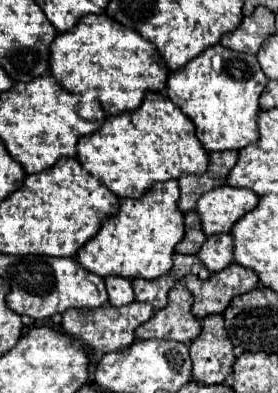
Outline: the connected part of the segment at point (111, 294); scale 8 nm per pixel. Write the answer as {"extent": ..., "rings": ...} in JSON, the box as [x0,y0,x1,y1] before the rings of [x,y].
{"extent":[106,276,134,306],"rings":[[[108,276],[106,288],[108,288],[108,298],[112,306],[126,306],[134,302],[134,290],[130,280],[124,280],[120,276]]]}

